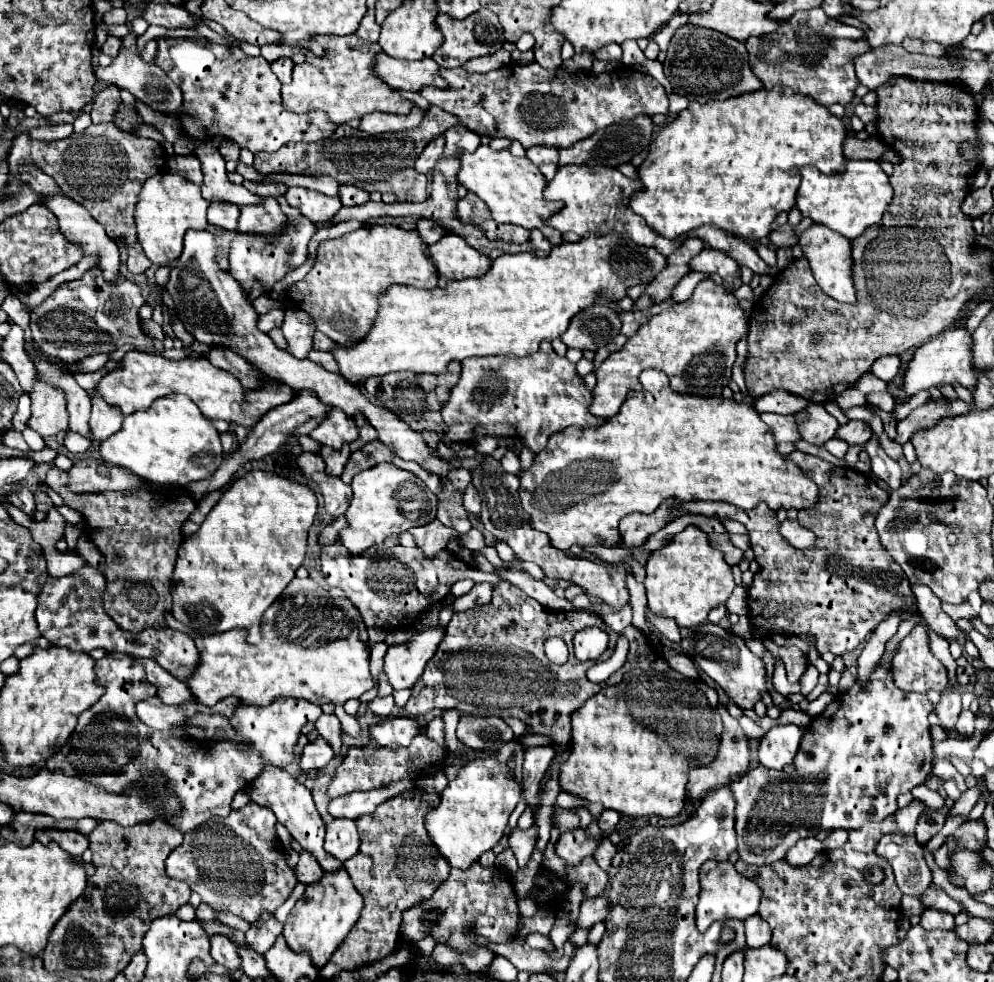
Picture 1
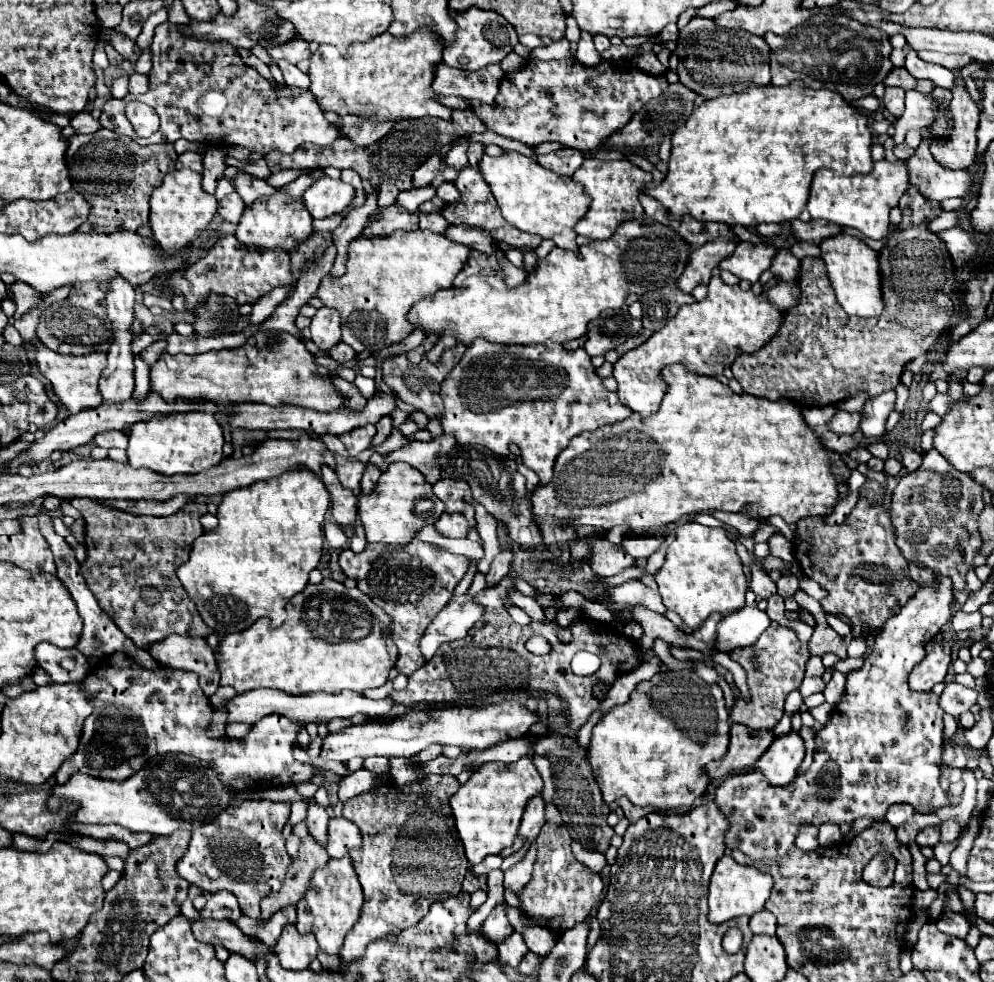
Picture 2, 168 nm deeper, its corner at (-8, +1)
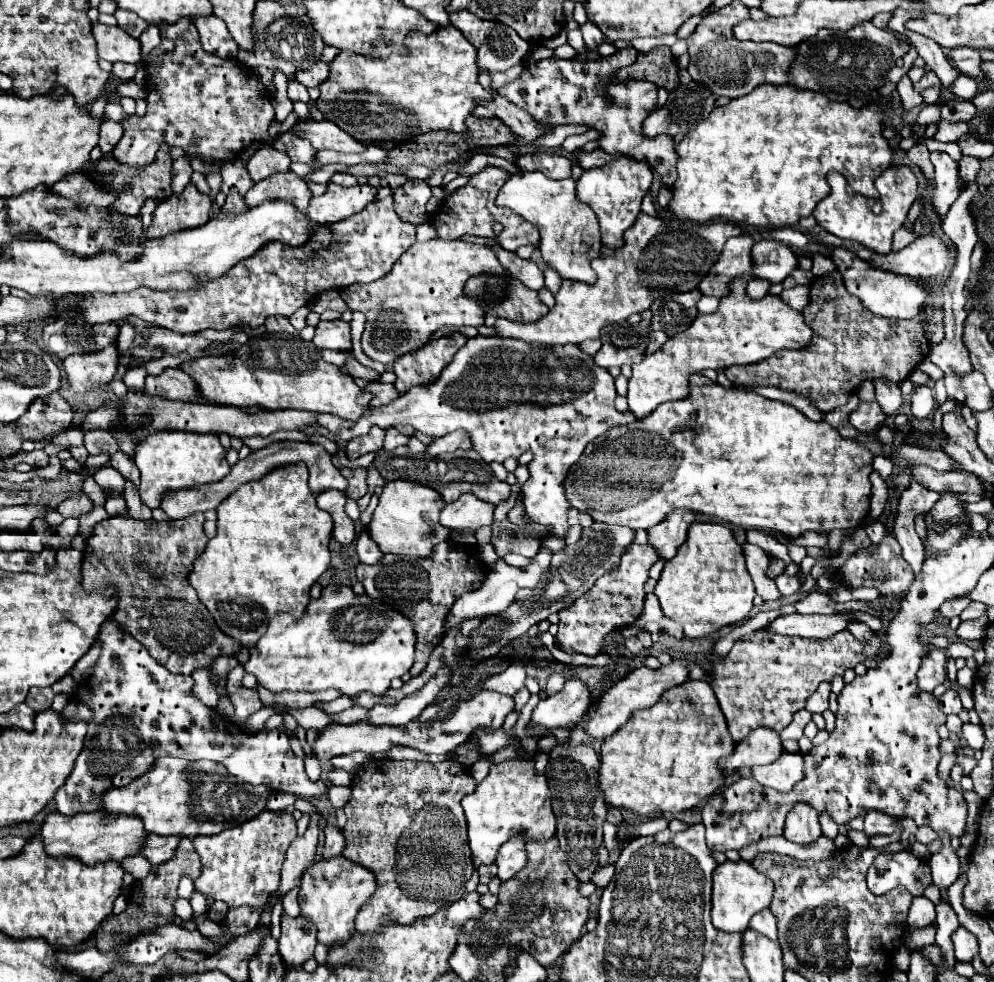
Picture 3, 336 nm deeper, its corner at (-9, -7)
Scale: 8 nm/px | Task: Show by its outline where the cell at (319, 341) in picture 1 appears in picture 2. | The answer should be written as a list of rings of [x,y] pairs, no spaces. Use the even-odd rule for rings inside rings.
[[[339,342],[339,344],[335,344],[335,346],[329,350],[329,356],[331,356],[333,360],[337,360],[337,362],[345,362],[345,360],[355,358],[355,350],[349,348],[349,344]]]

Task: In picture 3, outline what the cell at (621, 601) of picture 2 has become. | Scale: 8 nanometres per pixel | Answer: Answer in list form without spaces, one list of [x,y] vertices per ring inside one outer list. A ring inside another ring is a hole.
[[[650,544],[630,546],[616,570],[598,578],[596,584],[586,594],[582,594],[570,608],[558,612],[560,624],[558,634],[554,636],[556,646],[566,654],[584,654],[588,658],[602,654],[606,634],[618,628],[632,626],[640,618],[644,610],[644,584],[648,580],[648,570],[658,560],[660,556]]]

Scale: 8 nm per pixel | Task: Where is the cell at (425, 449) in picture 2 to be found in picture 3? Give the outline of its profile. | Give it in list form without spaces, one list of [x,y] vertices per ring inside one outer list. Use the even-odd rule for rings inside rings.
[[[456,430],[456,432],[450,432],[442,438],[436,438],[430,446],[428,446],[428,454],[432,456],[438,456],[442,452],[454,452],[454,450],[472,450],[472,440],[470,436],[464,432],[464,430]]]

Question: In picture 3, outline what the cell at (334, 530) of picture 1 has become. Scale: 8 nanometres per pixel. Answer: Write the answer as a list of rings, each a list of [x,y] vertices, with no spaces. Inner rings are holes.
[[[358,536],[356,552],[362,564],[378,564],[384,556],[384,552],[378,548],[378,544],[370,536]]]

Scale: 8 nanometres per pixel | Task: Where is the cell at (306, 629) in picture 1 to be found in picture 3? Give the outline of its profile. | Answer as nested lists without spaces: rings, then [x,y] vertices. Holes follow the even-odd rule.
[[[346,584],[326,586],[322,588],[322,596],[318,600],[310,600],[310,604],[306,606],[300,618],[294,618],[292,614],[286,612],[274,616],[266,634],[262,636],[262,640],[258,640],[258,646],[250,652],[250,660],[244,664],[244,670],[254,674],[258,678],[258,684],[272,692],[282,692],[282,690],[316,692],[316,690],[338,688],[342,694],[350,698],[364,690],[382,696],[390,688],[392,678],[400,678],[412,668],[414,646],[416,646],[414,624],[404,614],[366,594],[358,598],[352,592],[352,588]],[[346,608],[354,610],[352,628],[338,628],[340,622],[336,622],[334,616],[338,616]]]

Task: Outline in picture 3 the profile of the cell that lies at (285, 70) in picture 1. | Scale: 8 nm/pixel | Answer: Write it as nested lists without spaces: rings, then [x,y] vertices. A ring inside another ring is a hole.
[[[292,80],[292,82],[288,84],[288,98],[290,98],[292,102],[310,102],[310,100],[308,100],[308,90],[306,90],[306,86],[302,86],[302,84],[296,82],[296,80]]]

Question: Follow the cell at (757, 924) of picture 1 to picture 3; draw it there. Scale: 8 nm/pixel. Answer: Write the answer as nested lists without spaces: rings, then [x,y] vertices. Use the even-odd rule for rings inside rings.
[[[762,910],[762,912],[754,914],[754,918],[750,920],[750,928],[768,936],[770,940],[776,940],[776,918],[772,916],[770,910]]]

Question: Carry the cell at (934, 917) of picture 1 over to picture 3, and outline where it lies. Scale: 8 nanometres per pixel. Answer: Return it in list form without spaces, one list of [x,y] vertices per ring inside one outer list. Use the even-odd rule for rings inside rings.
[[[958,928],[952,934],[952,942],[954,942],[958,962],[972,962],[972,958],[978,954],[978,940],[966,928]]]

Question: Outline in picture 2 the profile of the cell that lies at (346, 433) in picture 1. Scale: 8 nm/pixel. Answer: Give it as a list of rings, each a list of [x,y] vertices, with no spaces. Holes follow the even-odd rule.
[[[369,424],[369,426],[361,426],[361,428],[357,428],[357,430],[351,430],[351,432],[341,434],[339,440],[343,442],[343,446],[345,446],[347,452],[351,454],[351,458],[355,458],[355,456],[361,454],[365,448],[369,448],[373,436],[375,436],[375,426]]]

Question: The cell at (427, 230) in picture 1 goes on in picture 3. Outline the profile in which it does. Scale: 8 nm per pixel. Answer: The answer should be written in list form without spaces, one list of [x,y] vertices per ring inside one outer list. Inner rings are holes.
[[[492,246],[492,250],[496,252],[496,256],[498,256],[498,260],[502,262],[502,266],[504,266],[506,270],[510,270],[512,276],[514,276],[516,280],[520,280],[524,286],[534,288],[534,290],[540,290],[540,288],[544,286],[544,274],[542,274],[542,270],[536,266],[536,262],[524,260],[524,258],[516,256],[514,252],[508,252],[508,250],[500,248],[500,246]]]

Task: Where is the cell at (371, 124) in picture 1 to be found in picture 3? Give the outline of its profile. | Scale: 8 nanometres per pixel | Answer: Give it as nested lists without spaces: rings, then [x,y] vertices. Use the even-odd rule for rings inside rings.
[[[298,120],[292,126],[292,132],[300,138],[310,140],[314,150],[318,152],[320,150],[336,150],[336,152],[364,152],[366,150],[364,144],[350,138],[344,130],[340,130],[334,122],[328,122],[328,120],[322,120],[322,122]]]

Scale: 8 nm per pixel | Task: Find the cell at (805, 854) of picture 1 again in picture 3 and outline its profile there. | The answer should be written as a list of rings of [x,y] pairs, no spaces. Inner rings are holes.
[[[798,802],[786,816],[786,826],[784,826],[786,840],[806,846],[812,844],[820,834],[822,832],[818,824],[818,812],[812,806]]]

